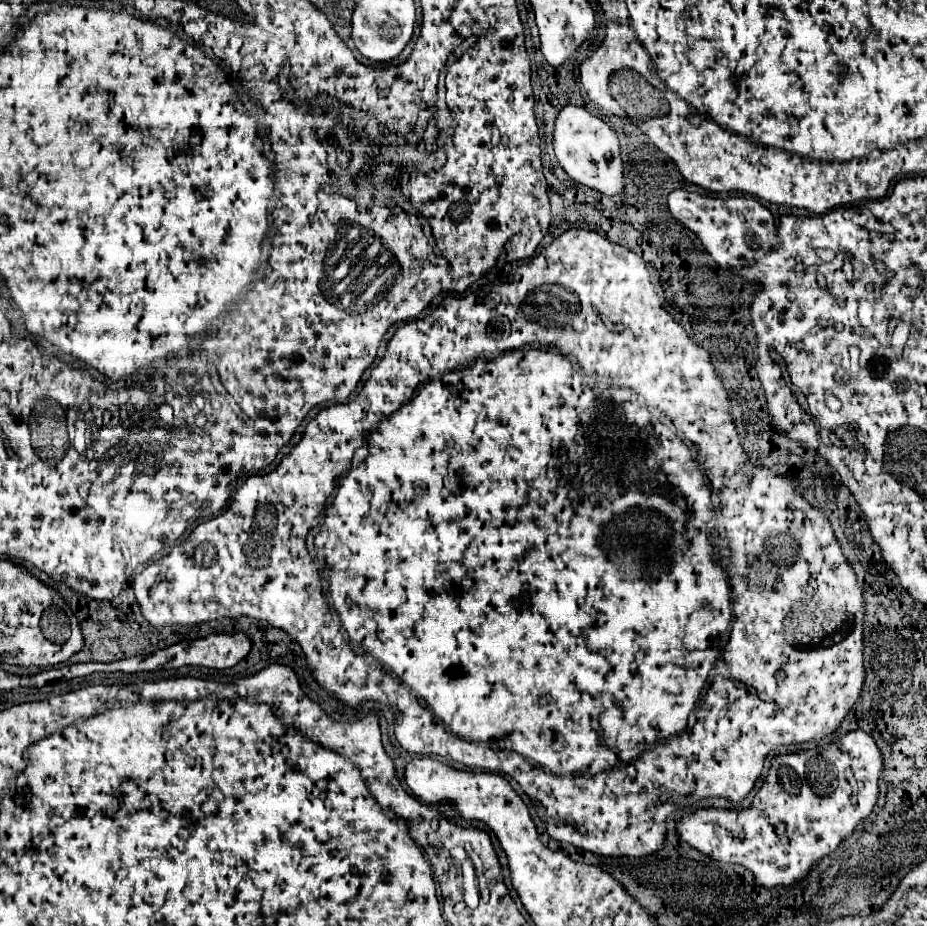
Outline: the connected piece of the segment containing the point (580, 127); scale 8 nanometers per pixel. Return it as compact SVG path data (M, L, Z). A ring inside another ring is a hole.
M564 106L554 124L554 152L566 174L604 196L622 196L626 188L624 162L620 156L618 134L598 116L582 106Z

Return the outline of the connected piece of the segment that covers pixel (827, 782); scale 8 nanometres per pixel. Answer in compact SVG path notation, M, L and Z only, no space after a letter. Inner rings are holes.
M862 730L848 732L840 740L828 744L824 750L802 750L796 754L780 754L772 760L772 768L764 786L756 792L756 798L746 810L698 810L696 814L684 816L678 824L680 840L686 840L692 848L712 856L714 860L740 864L752 872L754 880L764 888L790 888L802 882L824 856L832 854L834 848L864 820L878 802L878 782L884 770L884 756L876 746L874 738Z

